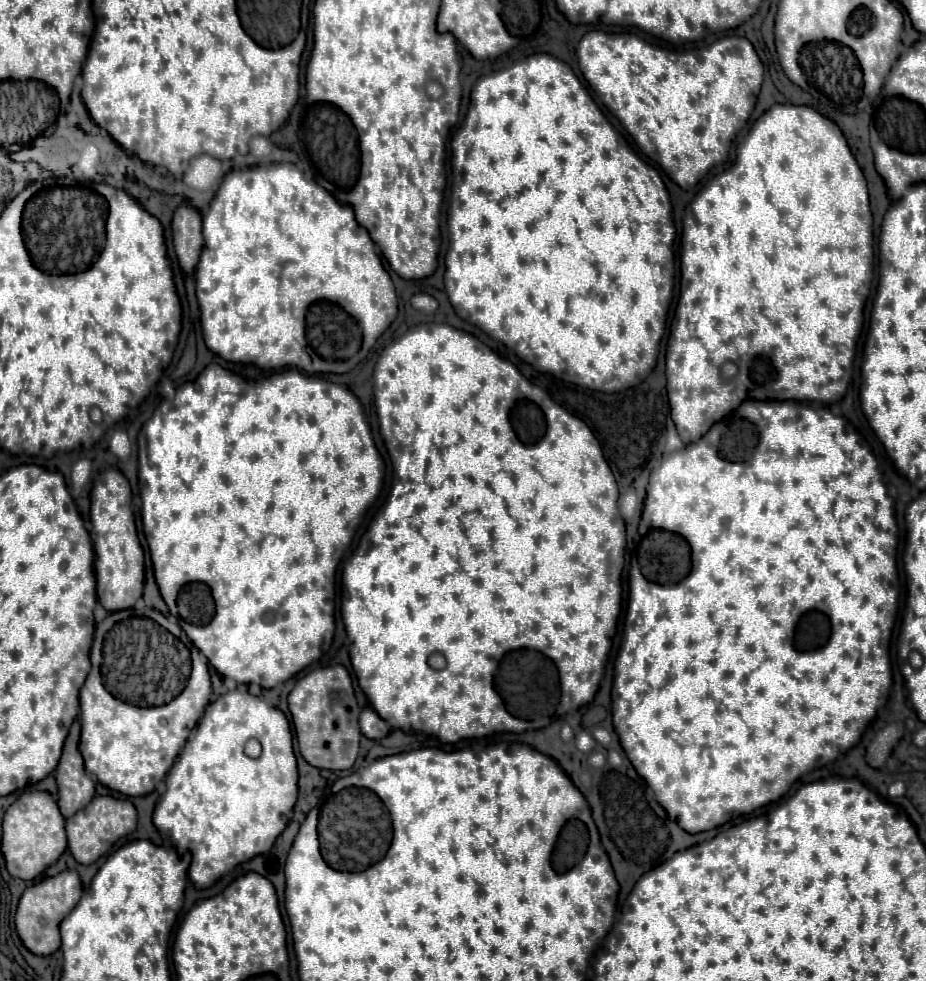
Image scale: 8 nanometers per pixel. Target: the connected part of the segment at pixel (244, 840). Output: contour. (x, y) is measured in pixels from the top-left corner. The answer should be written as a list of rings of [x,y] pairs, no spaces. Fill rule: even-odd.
[[[231,690],[227,696],[219,696],[201,718],[197,730],[187,738],[183,752],[167,772],[165,786],[167,790],[153,812],[153,824],[161,834],[169,836],[177,852],[191,850],[191,882],[197,888],[211,888],[241,862],[269,852],[291,818],[297,800],[297,760],[285,714],[263,702],[259,696],[251,696],[247,690]],[[249,738],[257,738],[263,746],[257,760],[243,754],[243,746]]]

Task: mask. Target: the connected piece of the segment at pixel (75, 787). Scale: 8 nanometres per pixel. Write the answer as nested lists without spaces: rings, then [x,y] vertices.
[[[75,722],[69,730],[69,736],[65,740],[63,756],[59,760],[59,766],[55,768],[55,780],[59,786],[59,810],[63,818],[71,818],[77,810],[87,806],[95,794],[95,784],[87,776],[83,768],[83,758],[77,750],[79,742],[79,722]]]

